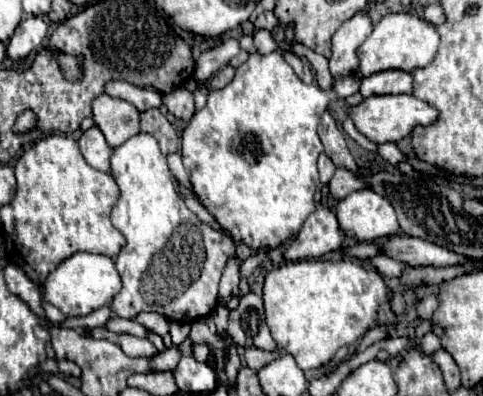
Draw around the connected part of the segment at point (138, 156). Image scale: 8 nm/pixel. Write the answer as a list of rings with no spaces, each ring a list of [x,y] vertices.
[[[148,135],[130,137],[124,145],[112,151],[112,177],[120,187],[120,197],[110,213],[112,225],[126,237],[126,247],[116,257],[116,267],[122,279],[122,291],[112,299],[110,309],[122,319],[136,319],[142,311],[154,311],[176,323],[194,323],[206,317],[218,303],[218,281],[226,259],[234,255],[234,241],[224,233],[212,233],[204,237],[208,225],[204,225],[182,201],[172,185],[172,175],[166,157],[158,149],[158,141]]]

